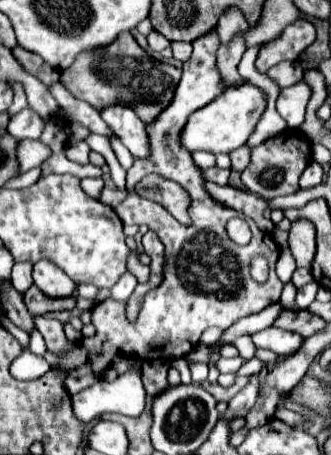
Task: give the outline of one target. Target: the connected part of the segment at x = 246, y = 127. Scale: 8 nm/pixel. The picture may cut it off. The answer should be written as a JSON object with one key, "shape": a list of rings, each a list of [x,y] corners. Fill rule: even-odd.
{"shape":[[[245,82],[239,88],[225,90],[213,102],[209,102],[201,110],[195,110],[189,116],[185,128],[181,130],[179,144],[181,144],[181,148],[185,148],[191,154],[199,152],[199,150],[215,154],[215,156],[229,154],[247,142],[247,138],[255,130],[255,124],[261,118],[263,110],[265,110],[265,98],[257,86]]]}

